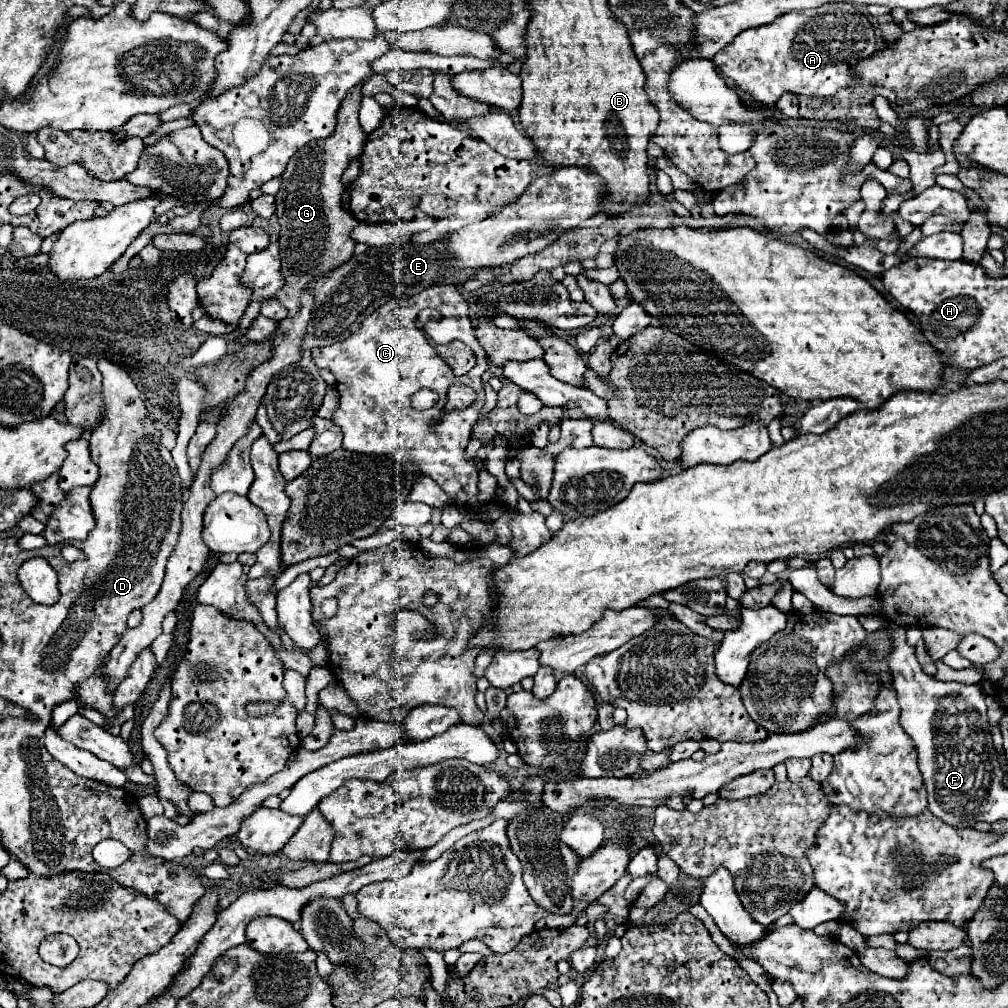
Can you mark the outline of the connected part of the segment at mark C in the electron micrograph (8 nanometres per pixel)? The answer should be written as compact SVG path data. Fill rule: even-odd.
M441 283L433 289L421 291L411 299L399 297L387 301L387 305L365 317L361 329L349 339L329 347L313 349L311 357L319 369L329 369L337 379L339 405L331 421L341 429L345 449L357 453L388 455L392 459L397 457L399 461L406 460L407 456L417 463L419 469L423 469L425 475L437 481L437 485L451 497L455 505L481 511L481 505L477 505L477 469L473 461L463 459L463 451L471 439L471 427L479 419L479 407L485 403L481 375L489 369L487 357L475 341L473 331L465 333L465 345L469 345L477 363L465 377L453 379L449 365L437 355L427 337L415 327L417 313L425 307L439 309L441 317L445 319L469 317L469 305L461 297L459 289L453 283ZM453 381L473 387L477 391L477 403L471 405L473 409L447 413L439 425L431 427L429 419L441 411L443 401L439 401L433 409L417 411L411 407L411 395L419 389L447 391Z

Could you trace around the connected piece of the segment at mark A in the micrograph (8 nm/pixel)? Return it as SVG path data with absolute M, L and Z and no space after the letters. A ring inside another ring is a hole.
M851 3L839 5L823 5L819 9L807 11L791 11L783 17L775 19L769 25L761 25L759 29L747 29L747 33L739 33L727 49L721 49L711 61L715 69L725 77L731 79L739 89L751 95L755 103L765 109L775 109L779 97L783 93L797 93L807 97L831 97L841 87L853 85L853 67L859 59L871 57L877 51L875 27L867 15L859 13Z

